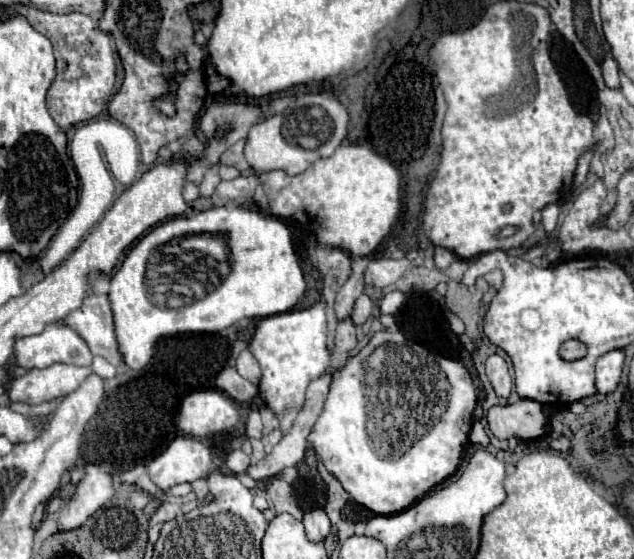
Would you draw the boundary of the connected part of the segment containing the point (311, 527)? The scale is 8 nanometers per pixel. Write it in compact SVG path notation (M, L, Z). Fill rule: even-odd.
M321 508L305 512L303 524L305 524L305 534L307 534L307 538L311 542L323 542L327 538L327 534L329 534L329 528L331 528L329 518Z

